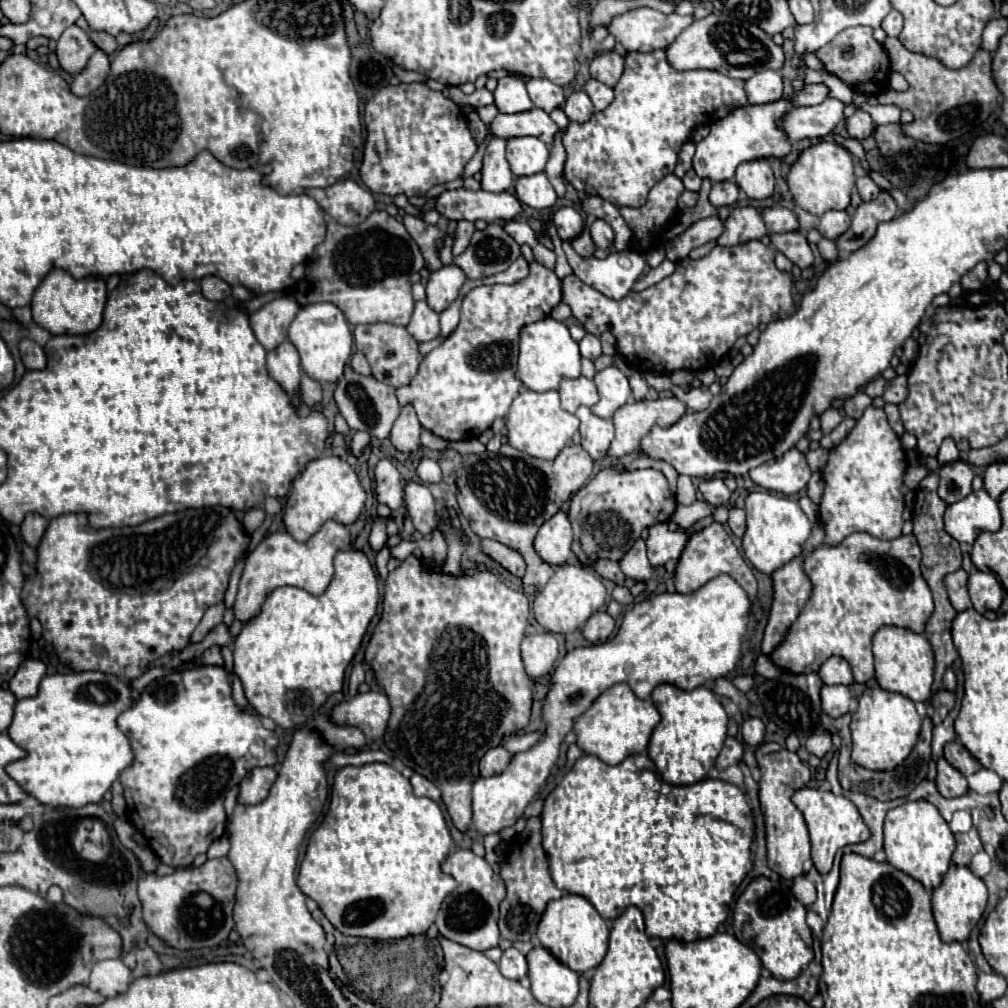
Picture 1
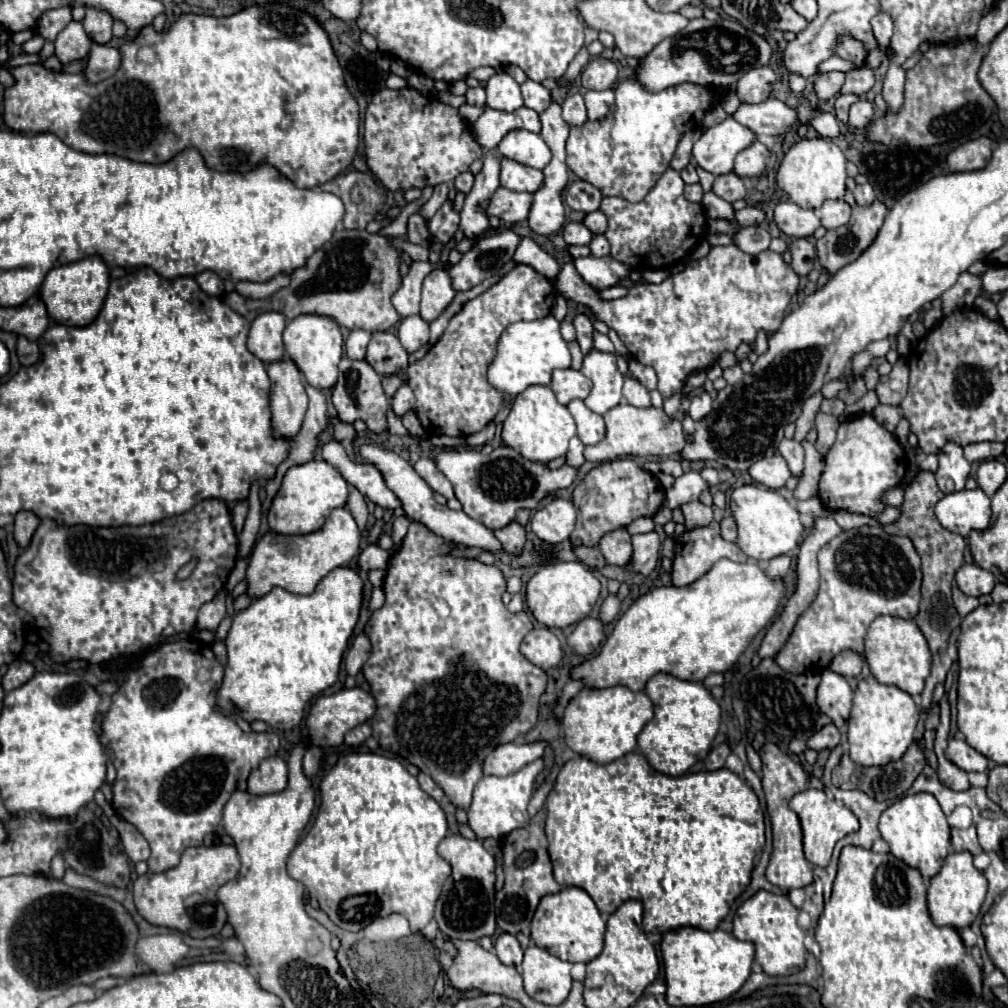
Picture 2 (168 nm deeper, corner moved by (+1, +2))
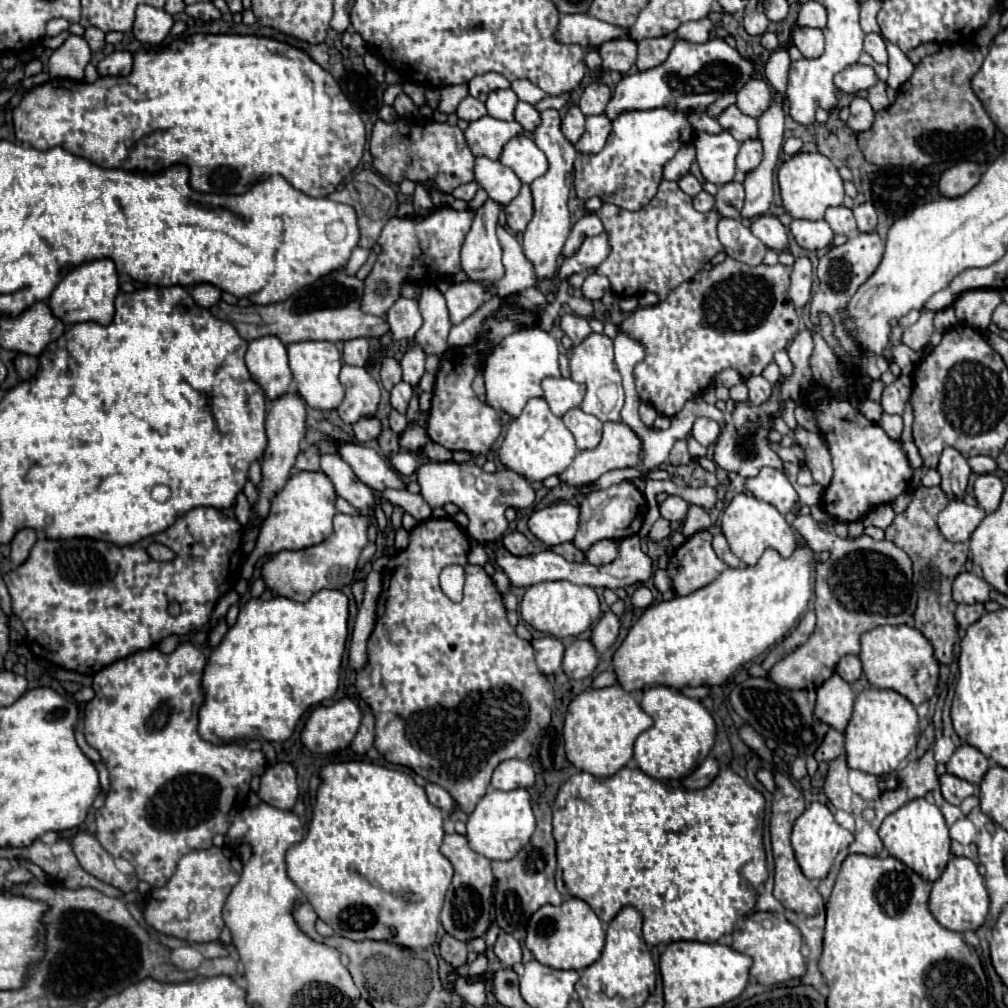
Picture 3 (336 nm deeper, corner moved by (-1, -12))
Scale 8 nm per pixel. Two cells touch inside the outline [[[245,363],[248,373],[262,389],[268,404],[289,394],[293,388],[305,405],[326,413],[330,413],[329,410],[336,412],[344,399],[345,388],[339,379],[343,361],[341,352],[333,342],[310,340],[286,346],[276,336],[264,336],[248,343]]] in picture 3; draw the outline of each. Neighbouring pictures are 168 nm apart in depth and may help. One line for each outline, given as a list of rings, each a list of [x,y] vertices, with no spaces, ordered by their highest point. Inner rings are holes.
[[[264,336],[248,343],[245,355],[248,373],[260,386],[267,403],[293,390],[286,345],[276,336]]]
[[[310,340],[307,342],[293,342],[286,346],[289,368],[293,374],[294,390],[303,399],[305,405],[314,410],[330,413],[336,412],[345,396],[345,388],[339,379],[340,369],[343,365],[341,352],[335,343],[328,341]]]

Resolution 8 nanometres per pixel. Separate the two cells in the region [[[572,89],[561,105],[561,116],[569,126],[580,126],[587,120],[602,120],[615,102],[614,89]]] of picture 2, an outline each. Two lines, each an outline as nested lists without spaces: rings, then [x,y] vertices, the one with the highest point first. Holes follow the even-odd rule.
[[[572,89],[561,105],[561,116],[569,126],[580,126],[589,120],[582,90]]]
[[[614,89],[582,91],[590,120],[602,120],[610,113],[615,102]]]

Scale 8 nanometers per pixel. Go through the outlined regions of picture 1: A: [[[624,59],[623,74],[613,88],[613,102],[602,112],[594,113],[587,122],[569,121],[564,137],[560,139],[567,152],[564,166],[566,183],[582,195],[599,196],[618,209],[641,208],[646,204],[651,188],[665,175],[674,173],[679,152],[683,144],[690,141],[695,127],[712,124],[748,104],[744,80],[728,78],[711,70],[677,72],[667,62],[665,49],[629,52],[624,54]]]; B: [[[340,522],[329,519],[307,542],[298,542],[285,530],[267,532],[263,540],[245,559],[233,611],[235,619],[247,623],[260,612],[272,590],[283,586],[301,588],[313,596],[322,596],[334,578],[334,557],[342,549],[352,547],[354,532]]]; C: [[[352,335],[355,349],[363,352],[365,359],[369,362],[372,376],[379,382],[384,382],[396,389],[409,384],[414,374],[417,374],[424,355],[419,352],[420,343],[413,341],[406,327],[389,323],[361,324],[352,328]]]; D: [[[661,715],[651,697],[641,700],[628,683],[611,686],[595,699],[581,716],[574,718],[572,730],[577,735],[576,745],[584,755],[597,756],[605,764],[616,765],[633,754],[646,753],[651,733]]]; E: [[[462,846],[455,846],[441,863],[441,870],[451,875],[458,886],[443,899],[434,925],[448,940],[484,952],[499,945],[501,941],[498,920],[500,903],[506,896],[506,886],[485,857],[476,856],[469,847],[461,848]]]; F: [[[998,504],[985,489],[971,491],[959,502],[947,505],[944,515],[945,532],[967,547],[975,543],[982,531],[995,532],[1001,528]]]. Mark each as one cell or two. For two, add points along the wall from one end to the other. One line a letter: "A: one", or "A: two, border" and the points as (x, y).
A: one
B: one
C: one
D: one
E: one
F: one

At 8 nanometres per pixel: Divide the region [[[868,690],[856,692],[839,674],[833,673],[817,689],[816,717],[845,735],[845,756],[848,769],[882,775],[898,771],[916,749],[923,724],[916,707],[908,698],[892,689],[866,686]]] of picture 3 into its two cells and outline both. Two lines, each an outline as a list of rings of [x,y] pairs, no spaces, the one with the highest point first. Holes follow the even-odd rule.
[[[833,673],[817,689],[816,717],[828,726],[845,733],[845,728],[853,714],[856,690],[839,674]]]
[[[866,686],[868,690],[856,692],[853,704],[853,714],[850,722],[845,728],[845,756],[847,759],[848,769],[861,770],[868,774],[882,775],[892,771],[898,771],[916,749],[919,735],[922,733],[923,724],[919,719],[916,707],[913,706],[908,698],[898,694],[892,689],[880,689]]]

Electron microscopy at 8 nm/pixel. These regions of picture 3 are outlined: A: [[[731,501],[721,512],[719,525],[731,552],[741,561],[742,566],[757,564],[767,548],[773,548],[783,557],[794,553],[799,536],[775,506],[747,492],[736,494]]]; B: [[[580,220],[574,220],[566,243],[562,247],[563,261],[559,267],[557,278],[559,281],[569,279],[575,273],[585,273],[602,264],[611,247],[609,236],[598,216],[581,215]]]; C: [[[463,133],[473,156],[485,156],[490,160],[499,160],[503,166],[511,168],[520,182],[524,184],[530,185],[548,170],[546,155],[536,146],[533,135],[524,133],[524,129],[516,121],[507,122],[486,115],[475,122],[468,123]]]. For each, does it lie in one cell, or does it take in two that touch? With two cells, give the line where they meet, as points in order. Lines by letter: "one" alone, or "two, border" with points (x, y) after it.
A: one
B: two, border (604, 231), (596, 235), (589, 235), (572, 255), (563, 259)
C: two, border (523, 133), (515, 135), (501, 149), (499, 159)

